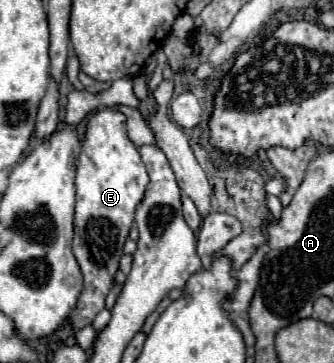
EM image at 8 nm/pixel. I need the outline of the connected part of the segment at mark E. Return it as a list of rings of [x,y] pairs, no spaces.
[[[98,109],[86,129],[82,153],[76,171],[76,213],[72,251],[84,275],[84,291],[70,315],[78,331],[94,321],[104,309],[108,291],[114,287],[114,275],[122,257],[122,247],[134,221],[134,211],[142,201],[148,185],[148,173],[140,159],[138,147],[126,135],[126,117],[120,111]]]

